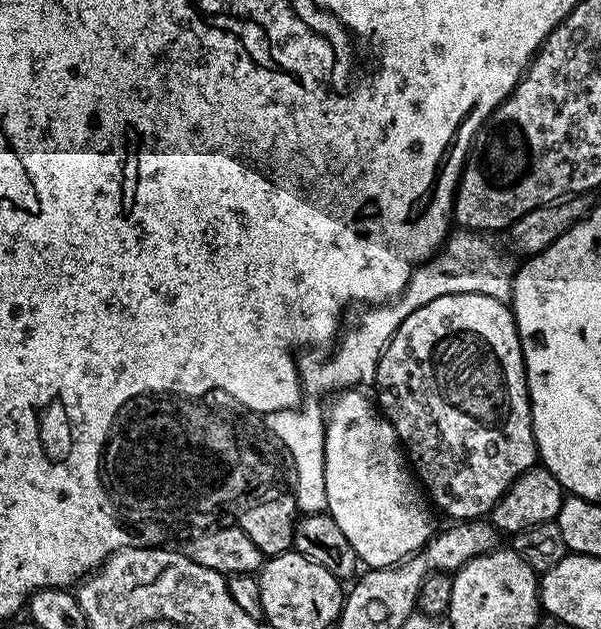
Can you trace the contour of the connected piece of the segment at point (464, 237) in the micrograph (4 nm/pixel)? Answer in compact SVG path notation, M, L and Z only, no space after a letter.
M456 229L444 240L444 246L419 267L412 270L406 289L395 299L379 305L364 305L352 316L347 316L335 344L336 352L332 359L319 363L316 359L301 358L298 363L302 384L302 402L290 411L267 412L266 422L269 431L273 431L285 449L290 463L296 466L297 508L305 515L318 515L327 508L326 473L324 472L324 429L326 426L325 408L320 408L320 395L337 389L356 389L360 383L375 384L378 361L388 342L394 337L398 325L422 305L430 305L434 297L478 293L486 297L512 298L512 280L514 278L513 256L504 255L505 248L495 243L495 238L487 234Z

